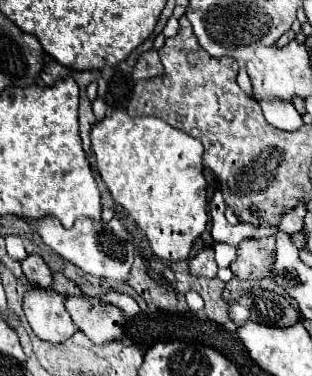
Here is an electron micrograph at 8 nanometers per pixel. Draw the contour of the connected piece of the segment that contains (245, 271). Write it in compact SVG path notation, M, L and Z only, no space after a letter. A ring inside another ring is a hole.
M275 237L262 239L244 239L236 247L236 259L230 269L238 279L258 279L272 277L272 265L275 261Z

